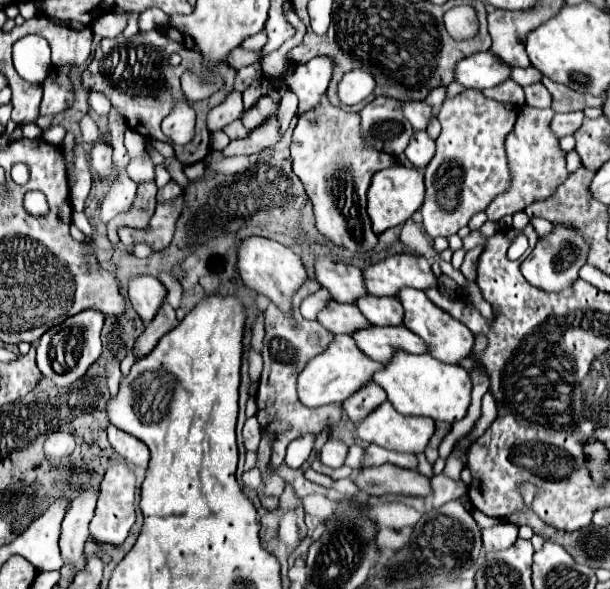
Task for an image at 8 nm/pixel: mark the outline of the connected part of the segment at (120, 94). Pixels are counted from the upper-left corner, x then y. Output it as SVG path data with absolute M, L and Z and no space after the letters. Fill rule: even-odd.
M152 29L152 31L140 31L130 39L126 39L124 35L118 35L116 39L102 39L98 49L94 51L92 63L80 75L80 81L90 91L100 91L102 95L106 95L112 107L118 109L118 113L128 121L128 127L132 131L140 133L146 139L172 143L160 131L160 123L184 97L180 89L180 75L188 67L188 63L204 63L204 57L180 47L180 43L172 43L172 39L160 35L158 29ZM172 53L182 55L184 59L182 67L174 67L168 63Z

